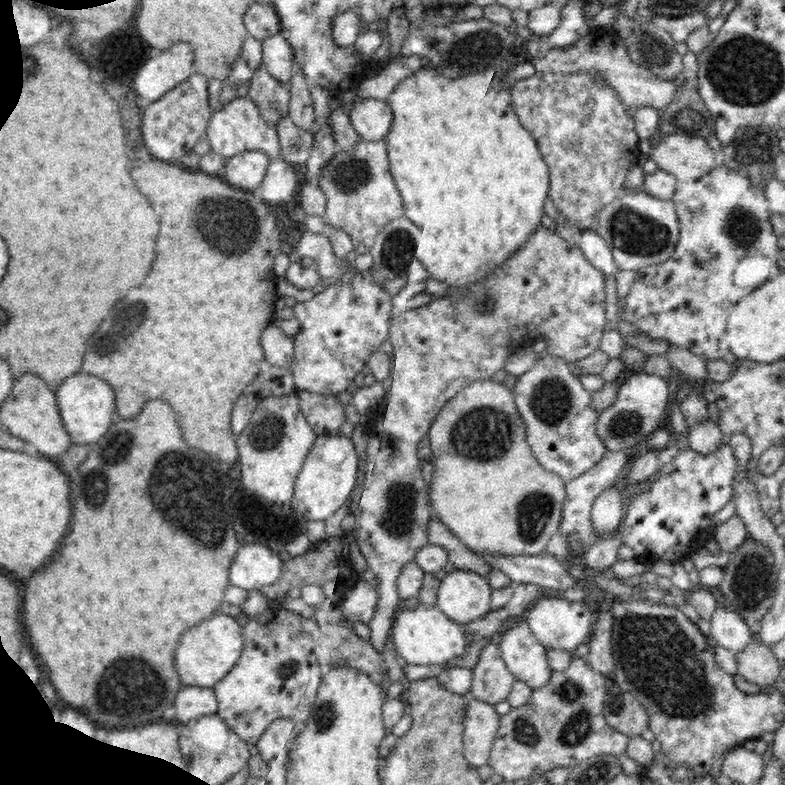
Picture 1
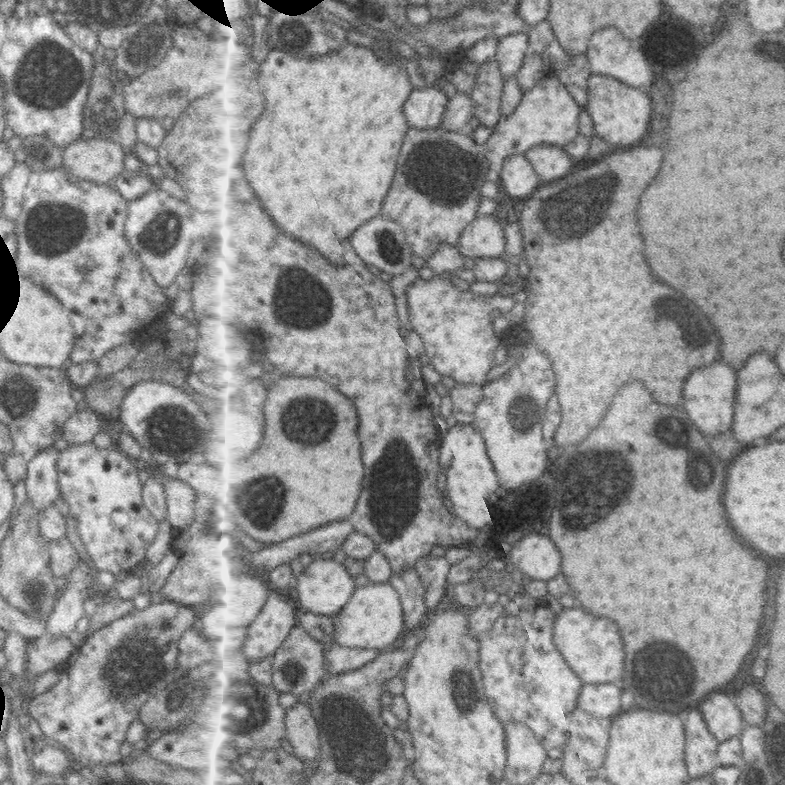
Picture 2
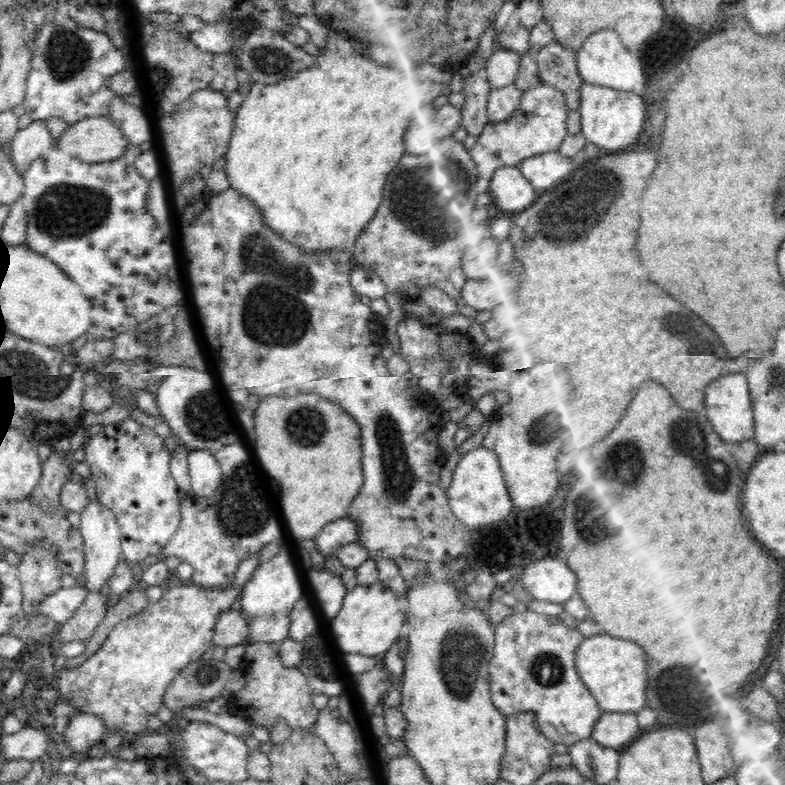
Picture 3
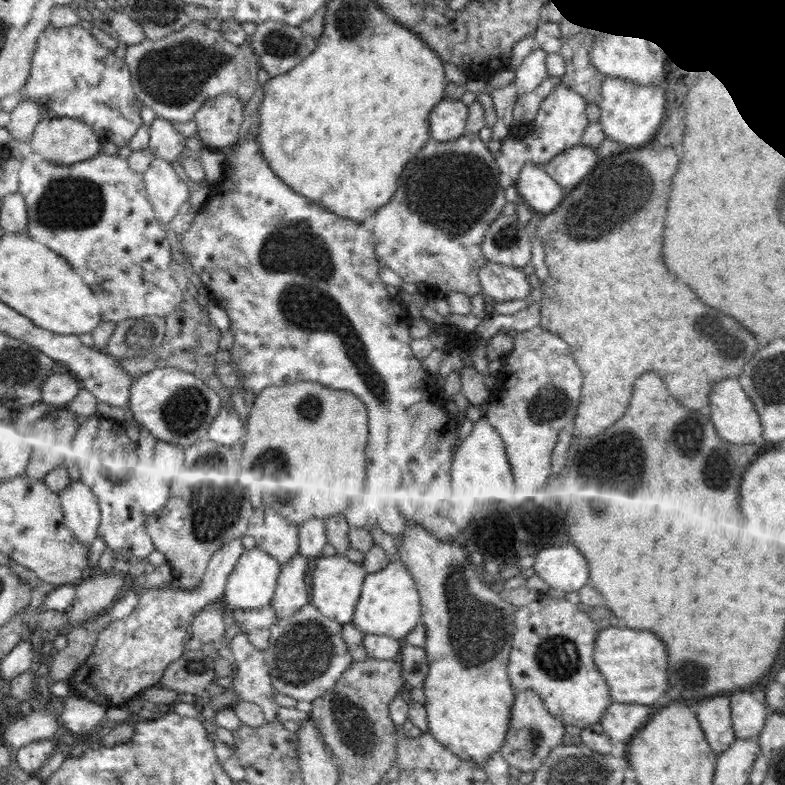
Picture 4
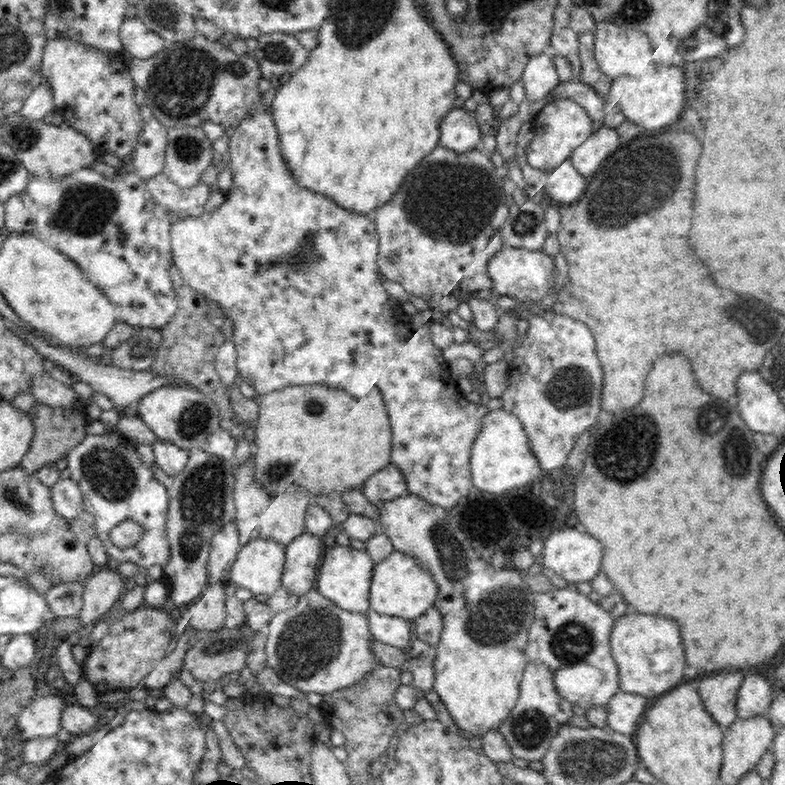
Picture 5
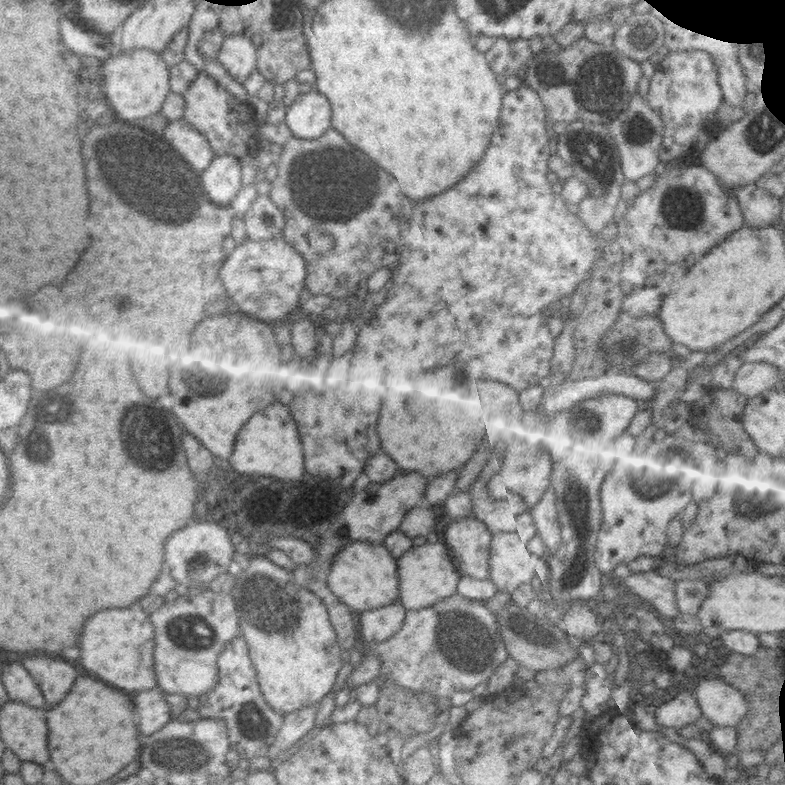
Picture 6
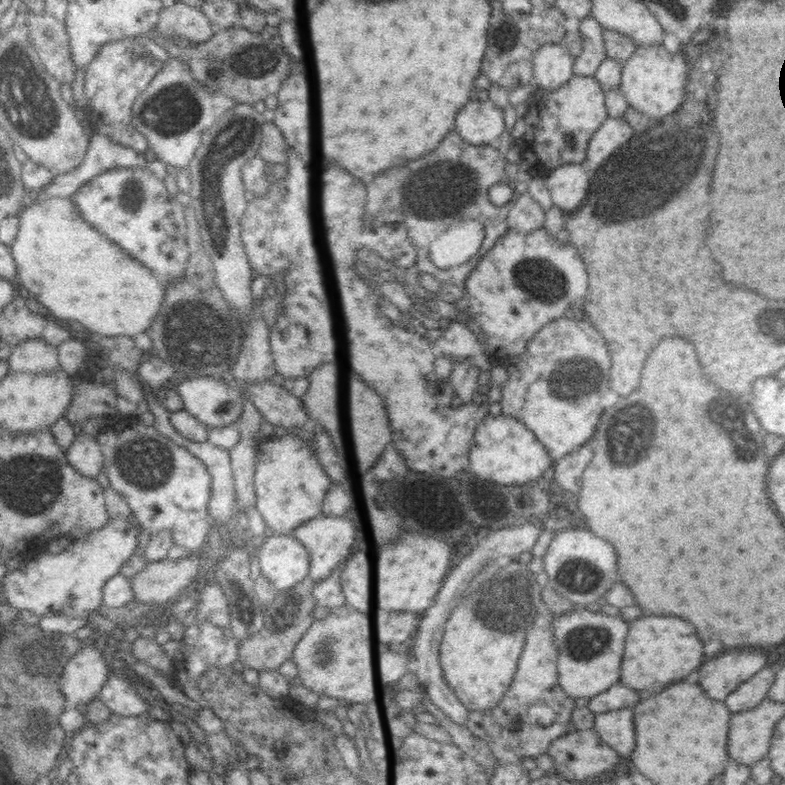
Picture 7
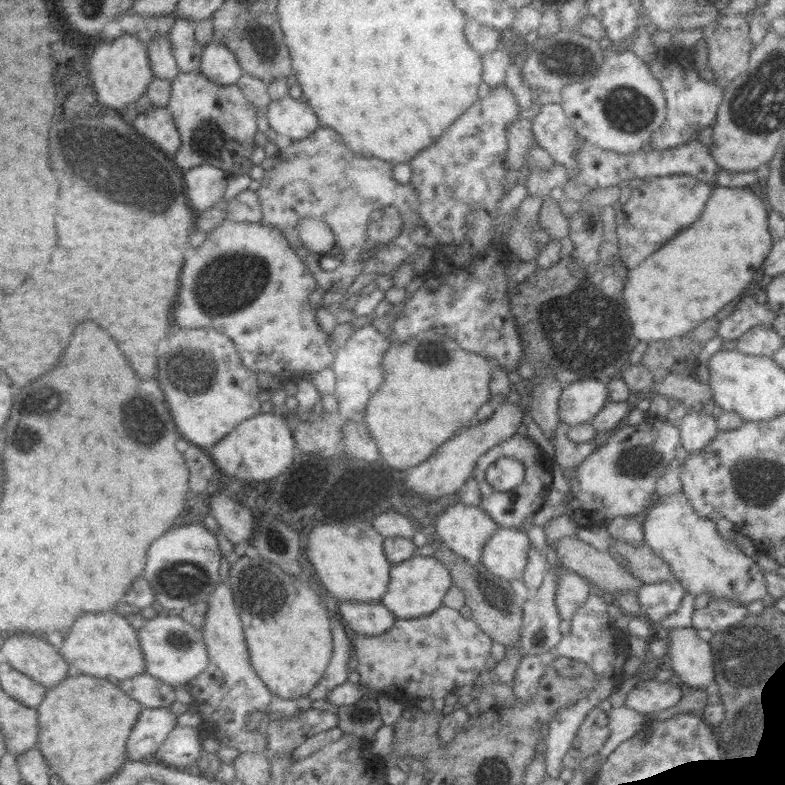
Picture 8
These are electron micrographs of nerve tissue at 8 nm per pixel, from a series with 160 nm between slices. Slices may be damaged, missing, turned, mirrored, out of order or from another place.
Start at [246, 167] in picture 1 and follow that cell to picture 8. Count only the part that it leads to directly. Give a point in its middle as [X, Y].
[156, 124]

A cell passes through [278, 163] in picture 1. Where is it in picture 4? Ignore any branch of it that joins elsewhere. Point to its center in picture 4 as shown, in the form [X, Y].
[542, 194]

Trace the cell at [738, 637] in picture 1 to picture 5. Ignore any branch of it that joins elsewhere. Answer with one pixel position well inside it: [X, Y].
[67, 498]

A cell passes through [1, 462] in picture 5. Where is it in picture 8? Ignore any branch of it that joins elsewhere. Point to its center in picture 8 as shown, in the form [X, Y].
[754, 388]

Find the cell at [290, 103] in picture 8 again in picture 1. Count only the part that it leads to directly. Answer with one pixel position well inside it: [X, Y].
[370, 119]

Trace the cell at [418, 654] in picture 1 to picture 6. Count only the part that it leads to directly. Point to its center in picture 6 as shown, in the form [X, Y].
[364, 576]

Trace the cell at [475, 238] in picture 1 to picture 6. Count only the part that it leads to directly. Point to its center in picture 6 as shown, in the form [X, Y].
[412, 99]

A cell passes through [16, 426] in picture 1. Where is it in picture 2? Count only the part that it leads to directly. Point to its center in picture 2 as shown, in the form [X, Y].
[765, 400]

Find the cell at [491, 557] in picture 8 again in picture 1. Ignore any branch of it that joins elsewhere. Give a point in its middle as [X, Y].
[556, 623]

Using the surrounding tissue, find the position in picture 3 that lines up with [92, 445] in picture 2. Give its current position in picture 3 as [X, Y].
[114, 429]

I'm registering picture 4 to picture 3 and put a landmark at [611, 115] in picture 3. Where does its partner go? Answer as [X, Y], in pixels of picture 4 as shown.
[624, 119]

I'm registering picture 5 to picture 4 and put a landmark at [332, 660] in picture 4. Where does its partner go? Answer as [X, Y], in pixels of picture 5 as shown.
[333, 651]

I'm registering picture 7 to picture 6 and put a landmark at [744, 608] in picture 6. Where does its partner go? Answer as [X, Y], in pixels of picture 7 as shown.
[44, 600]

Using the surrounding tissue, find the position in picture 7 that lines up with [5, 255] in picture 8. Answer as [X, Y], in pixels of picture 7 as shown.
[774, 255]

